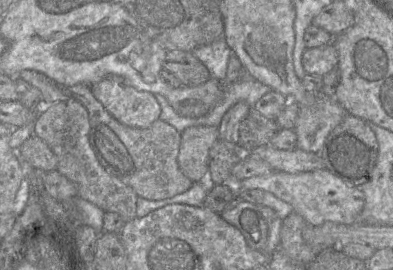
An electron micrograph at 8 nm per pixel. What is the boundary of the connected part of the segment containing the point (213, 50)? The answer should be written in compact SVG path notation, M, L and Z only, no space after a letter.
M224 37L209 45L197 47L192 53L208 69L211 80L224 83L229 57L232 53Z

